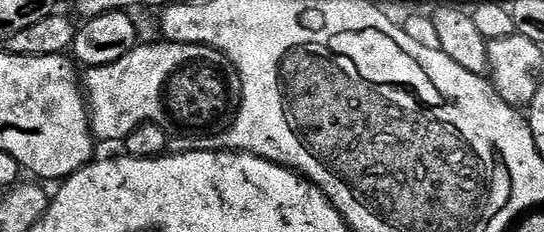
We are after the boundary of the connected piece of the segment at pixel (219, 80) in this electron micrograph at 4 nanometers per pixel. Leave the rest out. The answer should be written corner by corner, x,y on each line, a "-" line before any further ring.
137,43
126,58
118,58
110,66
90,68
83,73
82,87
86,93
92,122
92,135
97,141
123,142
143,124
158,124
165,130
185,136
224,132
236,121
242,102
242,82
238,70
219,48
205,44

